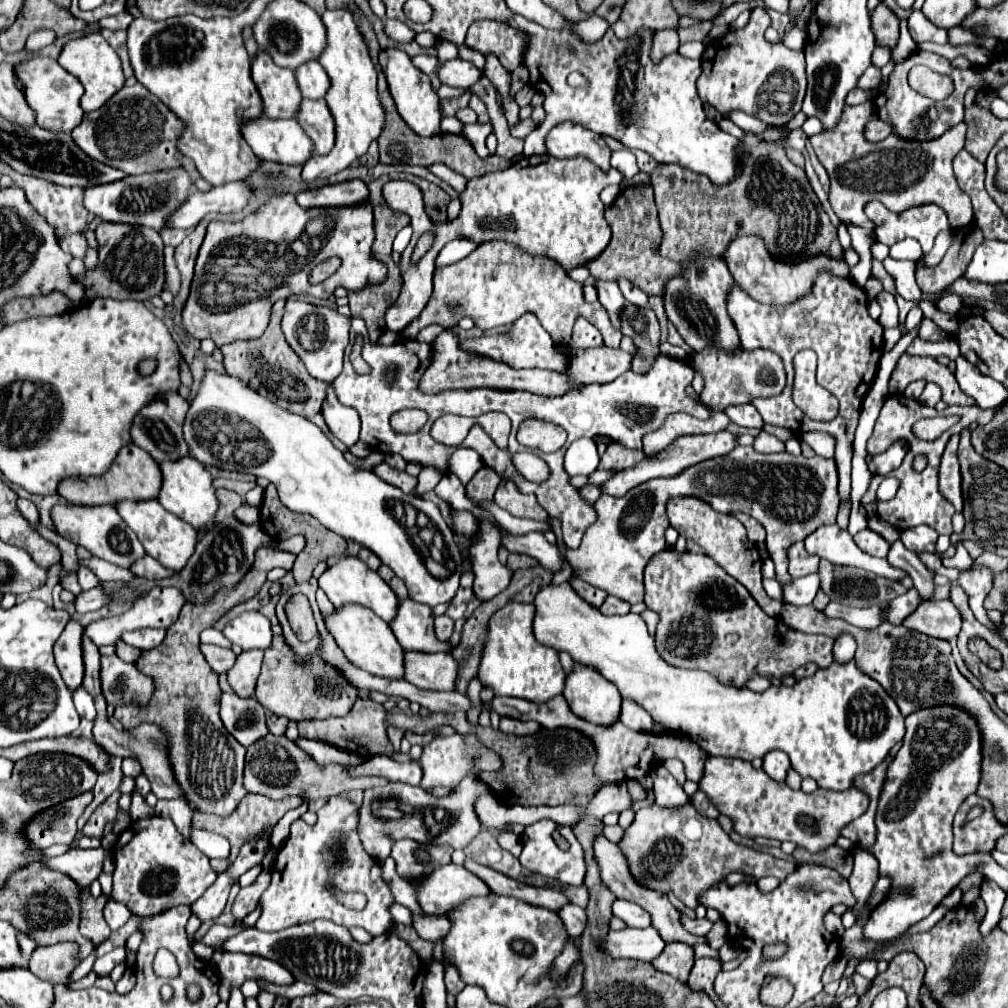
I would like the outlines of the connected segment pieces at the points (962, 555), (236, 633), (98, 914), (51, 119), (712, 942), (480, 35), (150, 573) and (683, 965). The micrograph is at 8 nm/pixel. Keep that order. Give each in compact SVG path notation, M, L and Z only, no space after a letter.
M959 541L956 546L956 554L952 558L942 559L942 563L945 567L953 567L962 569L968 569L972 566L973 560L971 559L969 553L964 548L963 543Z
M242 613L236 619L232 619L226 629L222 631L232 643L240 645L244 651L248 649L268 649L272 645L272 629L270 621L258 613Z
M82 889L82 921L80 921L80 933L88 939L92 939L94 945L100 945L110 937L110 927L102 915L106 899L100 895L94 899L88 889Z
M48 57L24 59L18 67L18 79L26 85L24 95L26 95L28 105L36 111L38 127L70 133L76 125L82 123L84 111L80 107L80 99L84 95L84 87L74 75L70 75L64 67L60 67L58 61L48 59Z
M716 921L716 923L714 923L714 929L712 929L706 937L708 937L708 945L710 945L710 947L714 947L714 949L722 947L722 945L728 941L728 927L726 927L726 923Z
M476 21L470 25L466 35L466 45L480 51L482 55L494 53L504 69L512 71L520 67L522 55L528 49L526 33L498 21Z
M146 555L142 561L138 561L138 565L134 565L134 569L130 569L134 575L142 575L142 577L150 577L150 579L164 579L164 577L168 577L168 575L174 575L174 573L170 573L166 567L162 567L162 565L158 565L158 561L154 561L150 555Z
M666 943L666 949L652 961L658 971L670 973L678 981L686 983L686 977L694 965L694 949L686 943Z

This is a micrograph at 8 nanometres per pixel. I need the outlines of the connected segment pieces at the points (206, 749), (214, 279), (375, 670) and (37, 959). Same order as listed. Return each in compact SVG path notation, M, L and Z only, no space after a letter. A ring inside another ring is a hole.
M258 549L250 573L246 573L246 577L234 589L218 593L218 597L214 597L210 605L202 605L202 609L198 609L198 605L184 605L178 621L174 623L174 627L168 629L166 639L158 647L144 651L136 663L142 673L150 675L156 681L156 691L150 703L142 709L134 705L122 705L114 711L114 717L126 729L134 729L140 723L154 723L162 731L166 731L168 757L174 779L182 789L186 801L194 803L200 813L230 815L238 807L238 803L246 795L246 789L242 785L246 749L224 729L220 721L218 699L222 691L218 687L218 675L210 669L206 657L202 655L198 637L232 607L258 595L262 585L266 583L266 575L270 569L292 569L294 557L296 555L284 551Z
M288 193L274 197L240 223L212 221L196 259L192 291L182 307L182 323L194 339L212 339L216 347L228 345L236 339L260 337L268 325L270 307L278 299L288 299L290 295L328 299L336 287L358 291L366 285L378 285L384 281L388 271L386 265L372 253L372 245L374 223L368 203L354 209L308 211L298 207L294 195ZM316 219L320 219L320 229L314 229L312 233L308 225ZM332 255L342 259L340 269L326 281L312 285L308 281L312 267ZM218 295L230 295L232 301L218 299Z
M346 605L330 619L326 619L326 625L354 667L384 679L404 679L404 649L394 637L390 625L386 625L386 621L382 621L378 615L370 613L370 609L362 609L360 605Z
M66 941L50 947L36 947L30 957L30 971L52 985L68 985L70 973L80 965L78 943Z

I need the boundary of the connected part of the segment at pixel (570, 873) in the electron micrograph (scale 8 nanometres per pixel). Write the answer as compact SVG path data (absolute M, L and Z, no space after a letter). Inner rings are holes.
M540 819L536 821L534 825L528 825L522 835L522 855L520 855L520 863L532 871L532 873L538 873L542 877L552 877L552 879L558 879L566 885L582 885L584 883L584 875L586 875L586 859L584 859L584 849L582 845L578 843L578 839L574 837L574 831L566 825L558 825L554 823L552 819ZM552 831L560 831L560 835L570 843L570 849L568 851L562 851L558 849L558 845L554 843L552 839Z

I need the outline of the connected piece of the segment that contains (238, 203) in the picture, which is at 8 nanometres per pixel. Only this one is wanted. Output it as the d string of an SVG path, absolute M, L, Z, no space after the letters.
M244 181L226 183L210 189L208 193L194 191L186 203L170 217L170 227L174 229L194 229L208 213L236 213L250 203L250 187Z

